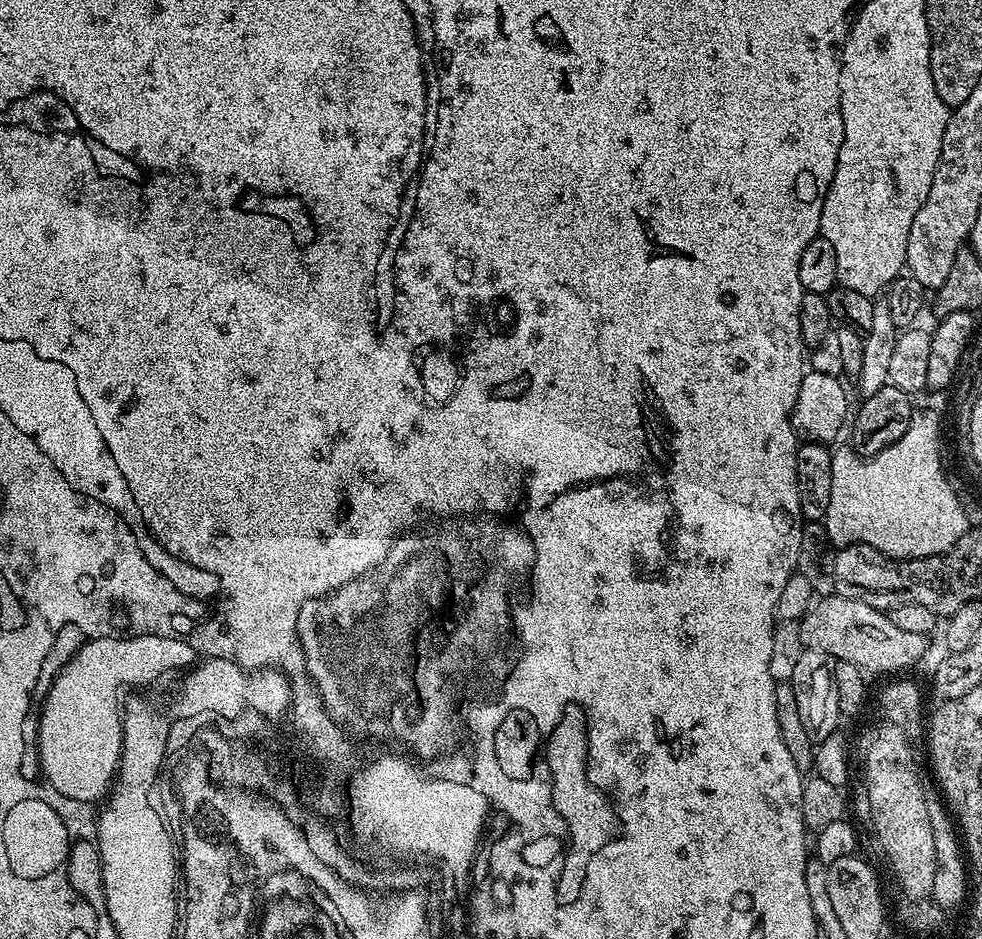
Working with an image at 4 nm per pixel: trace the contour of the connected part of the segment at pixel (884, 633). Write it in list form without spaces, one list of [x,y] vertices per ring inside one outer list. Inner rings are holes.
[[[835,594],[817,599],[809,607],[808,611],[800,617],[800,637],[805,648],[810,650],[822,650],[822,654],[830,654],[833,661],[850,662],[858,666],[865,674],[871,672],[900,672],[911,664],[916,664],[928,652],[928,636],[914,634],[910,630],[902,630],[894,626],[894,622],[888,620],[887,611],[866,606],[866,602],[858,602],[854,598],[837,596]]]

